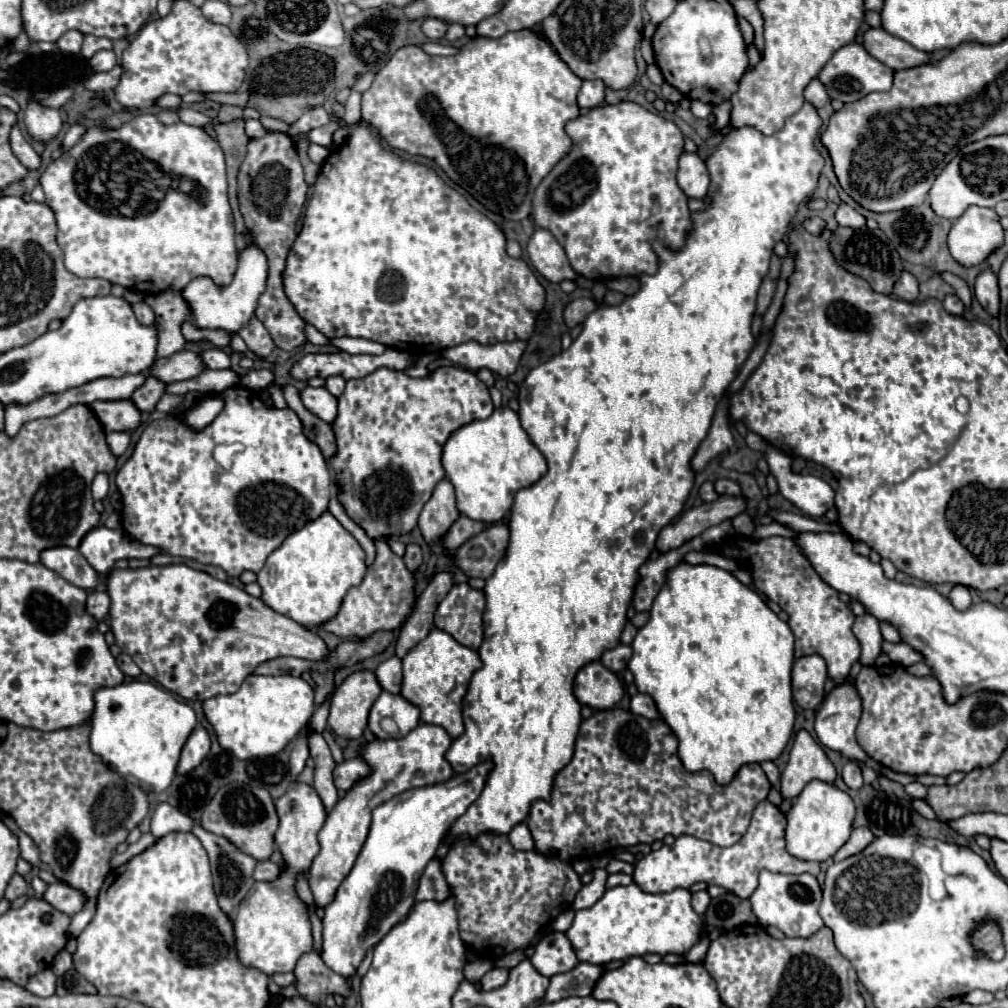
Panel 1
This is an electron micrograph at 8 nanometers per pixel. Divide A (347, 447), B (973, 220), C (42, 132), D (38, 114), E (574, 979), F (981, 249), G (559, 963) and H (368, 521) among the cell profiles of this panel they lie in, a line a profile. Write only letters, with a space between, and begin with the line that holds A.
A H
B F
C D
E
G

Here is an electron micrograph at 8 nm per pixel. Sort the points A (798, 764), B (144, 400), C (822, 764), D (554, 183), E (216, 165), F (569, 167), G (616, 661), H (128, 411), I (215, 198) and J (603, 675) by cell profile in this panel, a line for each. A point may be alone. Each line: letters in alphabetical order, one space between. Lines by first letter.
A C
B
D F
E I
G
H
J

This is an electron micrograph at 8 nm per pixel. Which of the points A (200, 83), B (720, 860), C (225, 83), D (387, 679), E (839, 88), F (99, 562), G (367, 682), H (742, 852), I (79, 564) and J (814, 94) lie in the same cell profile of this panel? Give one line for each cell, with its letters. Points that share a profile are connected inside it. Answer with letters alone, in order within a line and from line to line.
A C
B H
D
E
F
G
I
J

